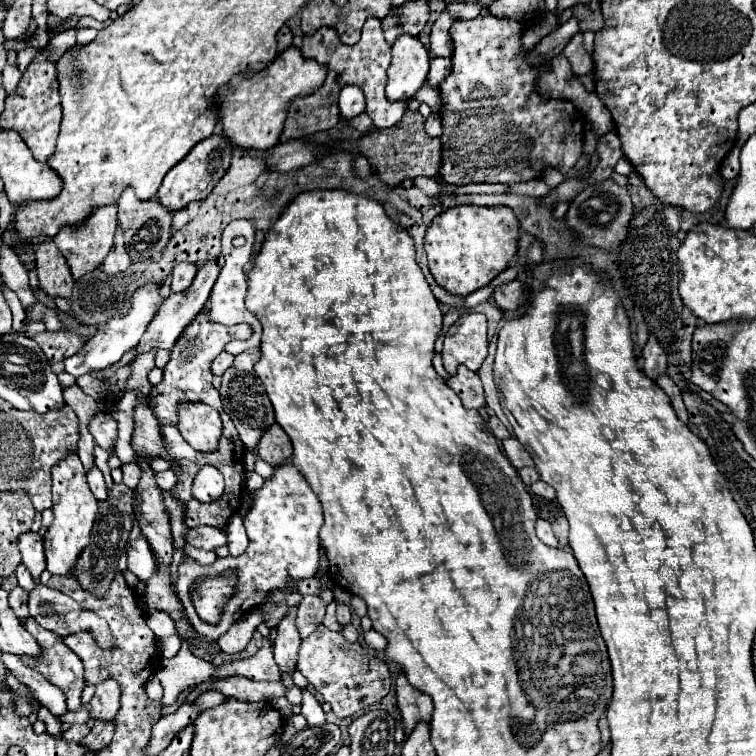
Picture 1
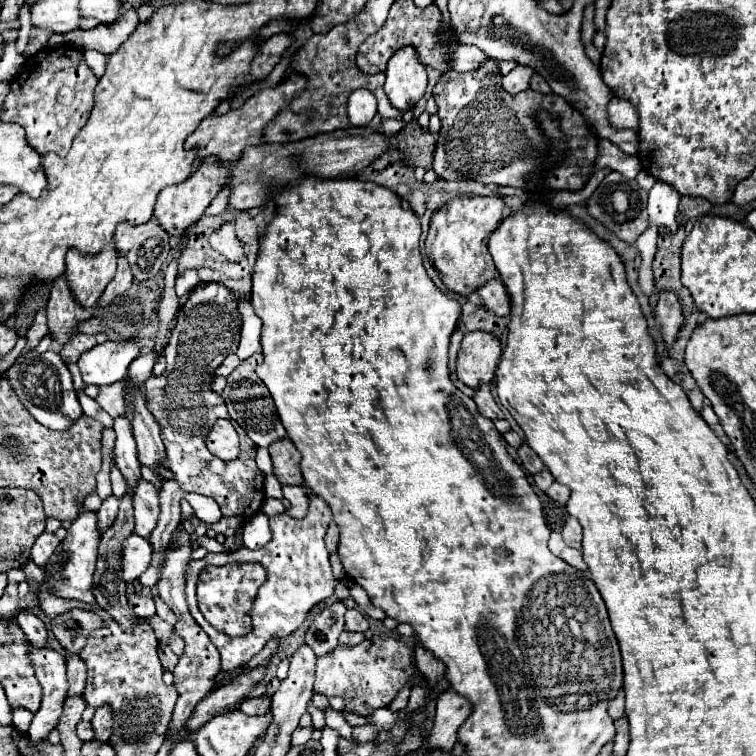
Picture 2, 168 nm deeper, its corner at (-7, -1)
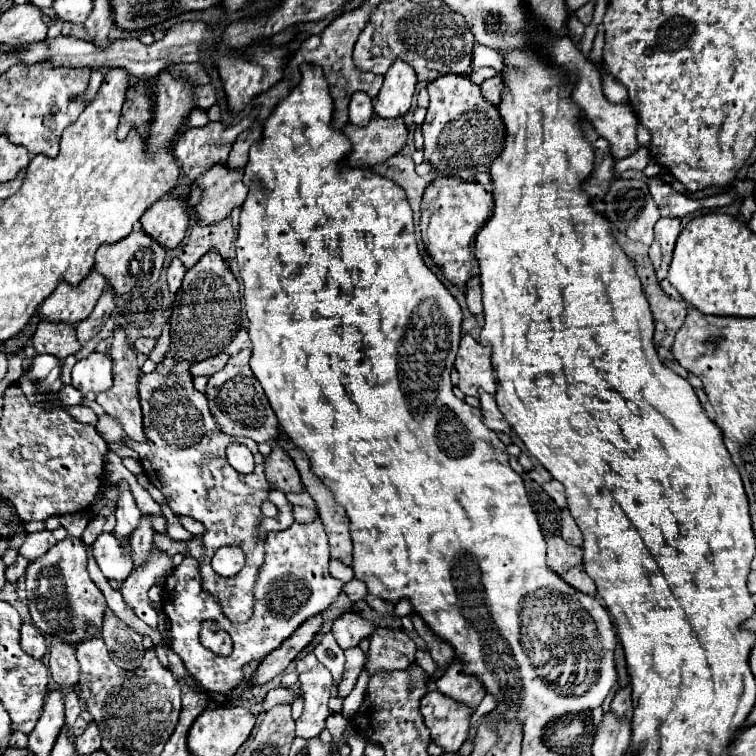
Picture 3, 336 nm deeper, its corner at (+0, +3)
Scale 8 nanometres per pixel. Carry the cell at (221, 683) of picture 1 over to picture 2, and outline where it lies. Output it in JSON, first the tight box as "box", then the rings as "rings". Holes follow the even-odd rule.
{"box":[325,709,357,743],"rings":[[[327,709],[327,711],[325,711],[325,721],[327,721],[327,727],[335,729],[337,733],[341,733],[341,737],[345,737],[345,739],[351,741],[351,743],[357,743],[357,739],[353,737],[353,727],[343,719],[341,711]]]}

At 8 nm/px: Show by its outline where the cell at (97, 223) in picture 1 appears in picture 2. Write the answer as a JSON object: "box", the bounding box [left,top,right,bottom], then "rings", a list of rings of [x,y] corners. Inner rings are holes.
{"box":[65,243,117,307],"rings":[[[113,243],[97,255],[81,255],[75,249],[67,253],[65,279],[73,299],[81,307],[93,307],[117,269],[117,255]]]}

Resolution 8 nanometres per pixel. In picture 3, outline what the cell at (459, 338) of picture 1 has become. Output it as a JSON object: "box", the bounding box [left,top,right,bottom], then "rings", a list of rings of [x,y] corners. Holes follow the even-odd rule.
{"box":[456,333,496,395],"rings":[[[464,333],[456,355],[456,369],[460,375],[458,387],[464,395],[478,395],[478,389],[486,393],[496,391],[496,381],[490,365],[490,345],[480,345],[472,335]]]}

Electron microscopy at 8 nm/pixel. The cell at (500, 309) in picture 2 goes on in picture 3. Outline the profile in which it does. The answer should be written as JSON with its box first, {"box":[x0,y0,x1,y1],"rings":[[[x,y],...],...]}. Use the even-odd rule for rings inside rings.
{"box":[466,277,482,315],"rings":[[[472,277],[466,283],[466,301],[472,315],[482,315],[482,289],[480,289],[480,277]]]}

